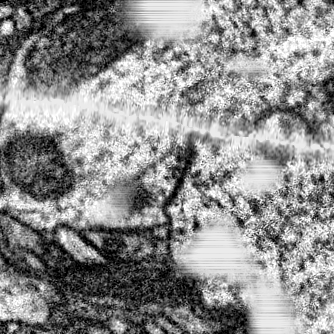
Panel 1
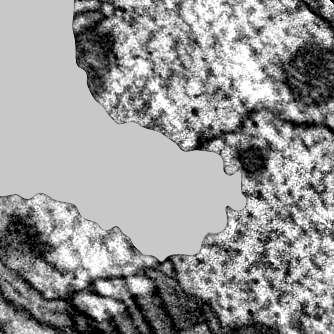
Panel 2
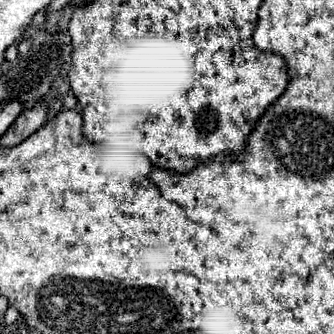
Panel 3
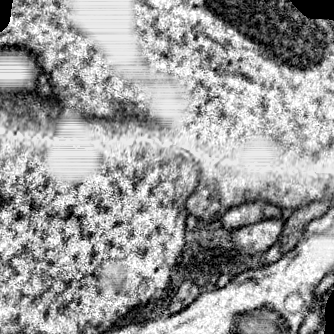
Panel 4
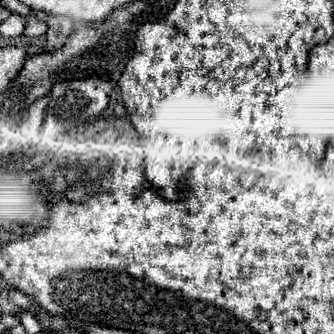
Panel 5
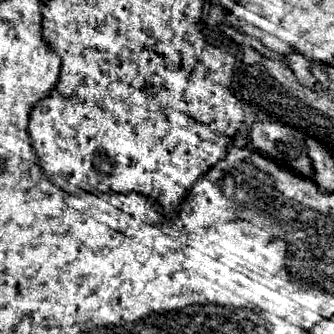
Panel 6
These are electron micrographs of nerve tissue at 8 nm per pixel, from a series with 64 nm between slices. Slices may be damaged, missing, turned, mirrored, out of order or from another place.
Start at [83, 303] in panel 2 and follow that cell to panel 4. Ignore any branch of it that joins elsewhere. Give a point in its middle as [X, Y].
[255, 237]

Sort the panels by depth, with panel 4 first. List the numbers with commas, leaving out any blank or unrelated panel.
4, 3, 2, 1, 6, 5

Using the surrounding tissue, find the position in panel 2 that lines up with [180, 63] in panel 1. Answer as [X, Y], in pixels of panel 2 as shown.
[148, 92]

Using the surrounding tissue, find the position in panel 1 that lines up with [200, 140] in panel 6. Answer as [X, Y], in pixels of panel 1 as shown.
[197, 211]

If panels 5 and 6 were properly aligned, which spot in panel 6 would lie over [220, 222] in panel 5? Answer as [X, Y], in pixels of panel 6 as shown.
[104, 244]

